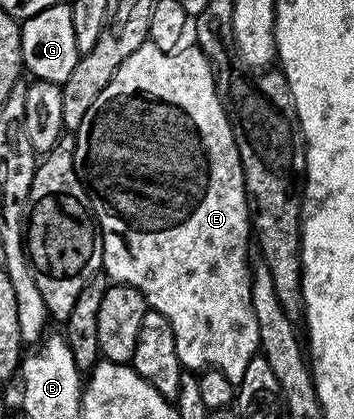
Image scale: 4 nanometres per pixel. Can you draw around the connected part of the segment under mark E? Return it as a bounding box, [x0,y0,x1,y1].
[73,41,259,384]

